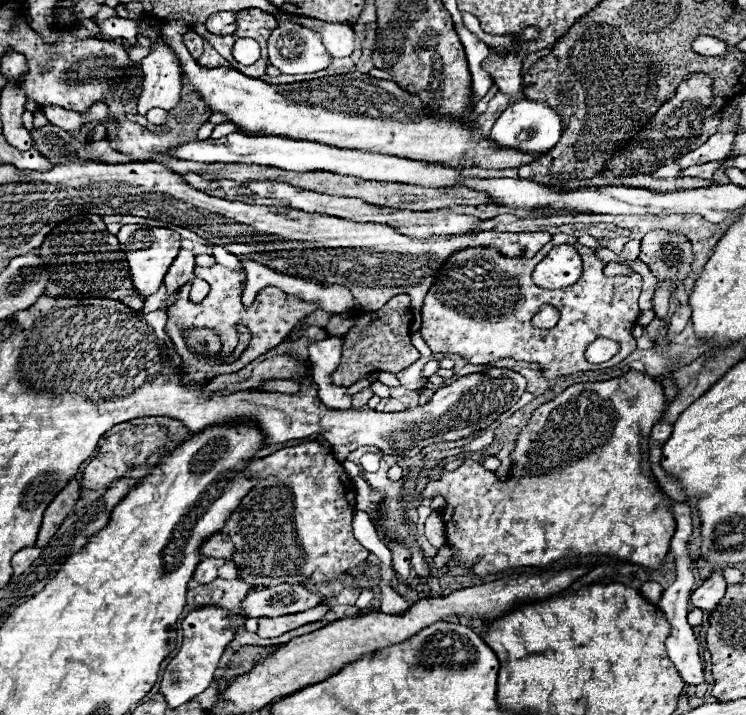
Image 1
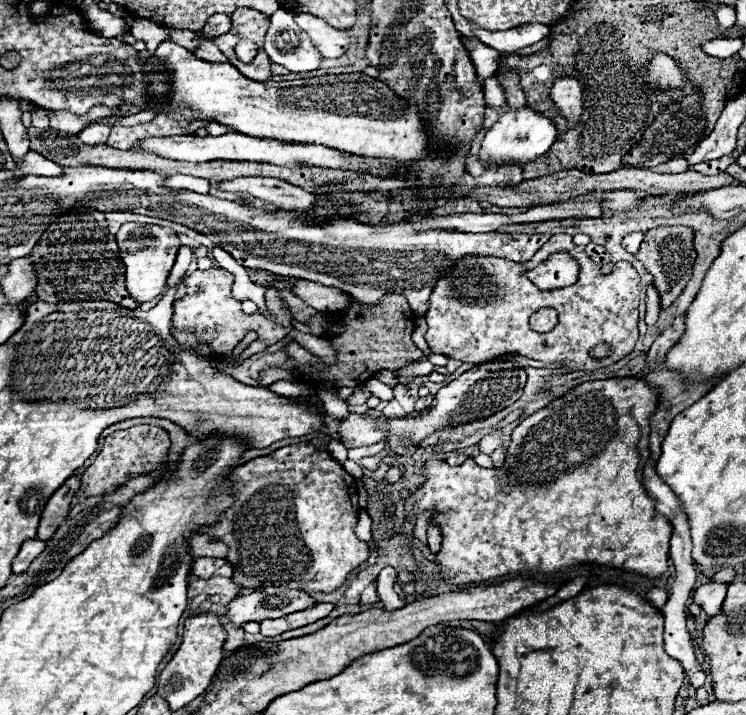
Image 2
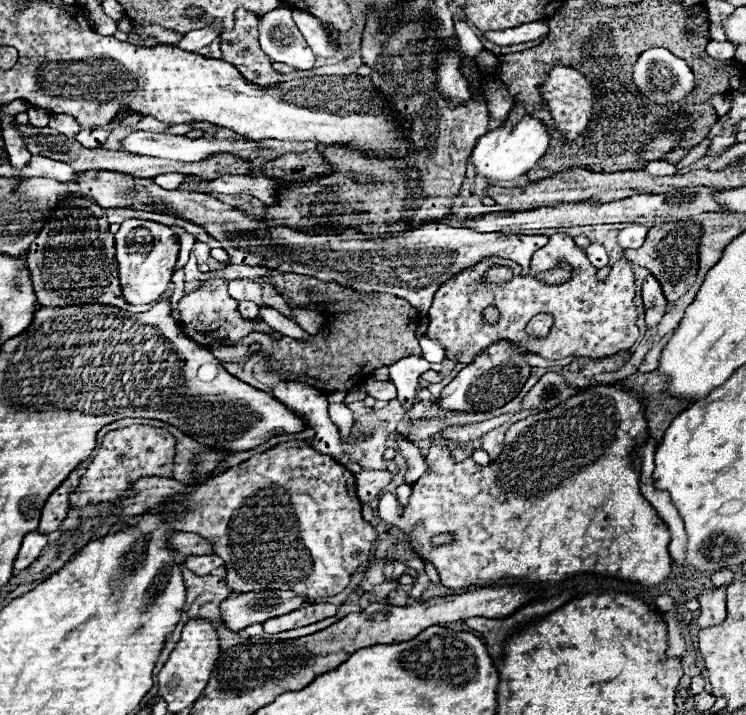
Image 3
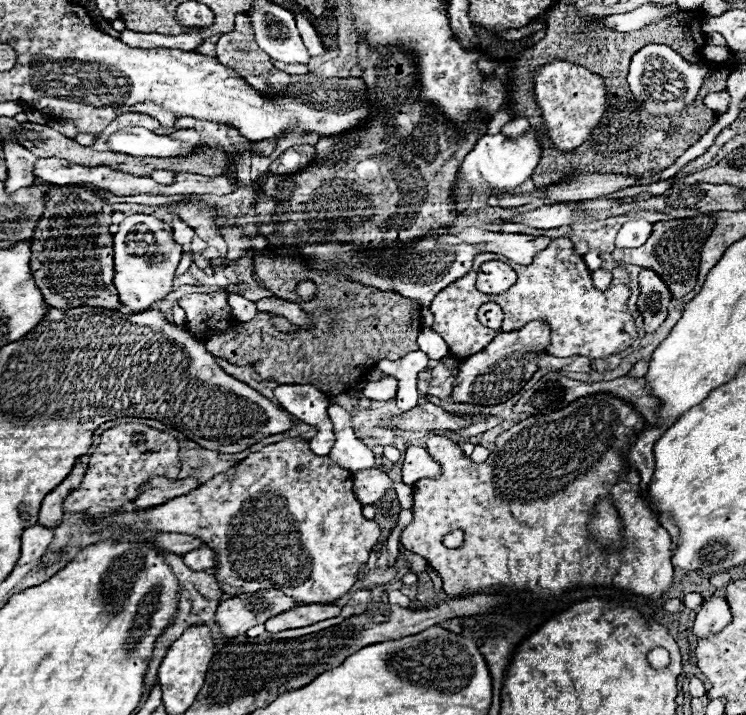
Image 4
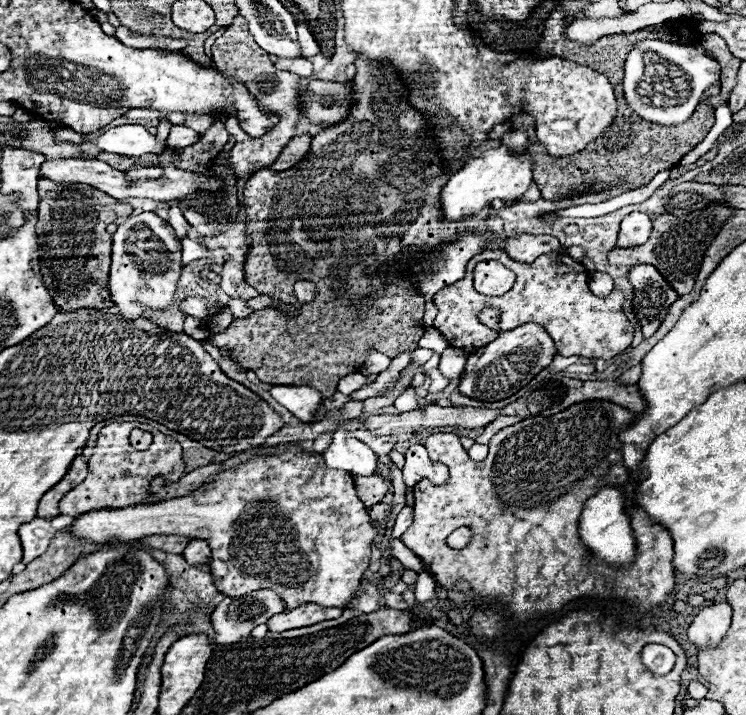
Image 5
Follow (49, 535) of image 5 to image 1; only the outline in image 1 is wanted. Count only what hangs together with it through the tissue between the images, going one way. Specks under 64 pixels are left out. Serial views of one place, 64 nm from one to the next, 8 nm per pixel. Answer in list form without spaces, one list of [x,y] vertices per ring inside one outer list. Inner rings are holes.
[[[28,546],[28,548],[20,550],[20,552],[16,552],[14,558],[12,558],[14,574],[20,576],[24,570],[28,570],[28,566],[30,566],[38,556],[40,556],[40,548],[38,548],[38,546]]]

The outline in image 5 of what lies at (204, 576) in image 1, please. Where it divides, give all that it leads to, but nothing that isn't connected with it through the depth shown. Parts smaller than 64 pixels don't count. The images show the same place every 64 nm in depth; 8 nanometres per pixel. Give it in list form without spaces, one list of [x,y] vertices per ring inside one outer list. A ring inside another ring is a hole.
[[[200,538],[190,540],[190,544],[188,544],[186,550],[184,550],[184,558],[186,558],[186,562],[192,564],[192,566],[208,564],[208,560],[210,560],[208,542],[204,542],[204,540],[200,540]]]

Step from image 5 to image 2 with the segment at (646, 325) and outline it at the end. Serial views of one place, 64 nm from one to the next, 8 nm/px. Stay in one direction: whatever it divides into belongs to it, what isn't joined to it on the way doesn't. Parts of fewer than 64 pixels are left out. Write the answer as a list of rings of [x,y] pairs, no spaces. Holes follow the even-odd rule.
[[[648,284],[646,286],[646,324],[648,326],[656,324],[658,316],[660,316],[660,296],[654,284]]]

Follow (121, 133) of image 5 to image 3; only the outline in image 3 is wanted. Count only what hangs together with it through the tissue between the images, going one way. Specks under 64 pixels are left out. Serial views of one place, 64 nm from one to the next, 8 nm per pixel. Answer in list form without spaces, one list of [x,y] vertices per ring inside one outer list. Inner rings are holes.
[[[130,132],[126,138],[120,140],[120,150],[124,152],[130,152],[130,154],[138,154],[138,156],[154,156],[154,158],[164,158],[164,160],[180,160],[180,162],[198,162],[198,160],[204,160],[212,154],[220,154],[220,152],[226,152],[226,154],[238,154],[238,156],[246,156],[246,158],[252,158],[256,154],[262,154],[264,152],[260,150],[260,144],[258,142],[252,142],[252,140],[246,140],[246,138],[236,138],[236,140],[204,140],[204,138],[196,138],[196,140],[190,140],[186,136],[172,136],[172,134],[154,134],[154,132]]]

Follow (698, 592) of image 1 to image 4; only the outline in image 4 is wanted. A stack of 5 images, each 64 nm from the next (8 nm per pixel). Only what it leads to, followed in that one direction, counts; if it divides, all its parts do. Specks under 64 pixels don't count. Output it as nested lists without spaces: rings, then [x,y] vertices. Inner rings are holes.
[[[704,598],[702,610],[696,614],[692,634],[702,640],[712,634],[718,634],[730,622],[730,608],[726,598]]]

